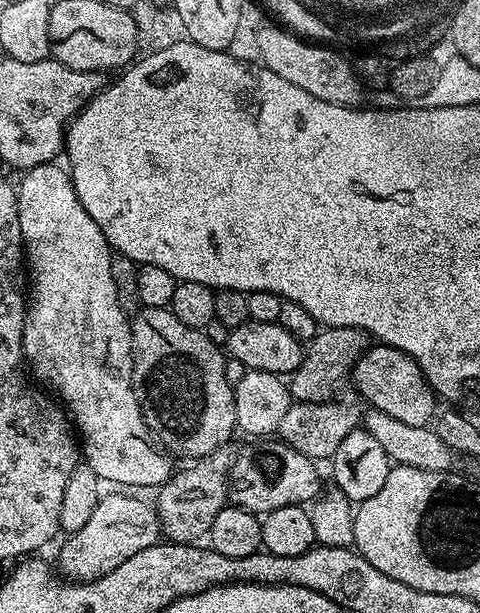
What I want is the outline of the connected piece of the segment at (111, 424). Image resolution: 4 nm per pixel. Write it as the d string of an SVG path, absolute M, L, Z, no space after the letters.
M58 163L37 165L25 170L21 177L16 192L24 261L28 266L28 308L22 332L25 364L28 369L30 365L40 380L50 384L51 394L62 396L61 404L80 438L84 464L96 471L98 480L103 483L115 481L118 487L134 485L149 490L154 487L154 477L146 473L138 475L132 461L124 459L128 443L134 445L132 451L140 451L142 455L142 443L152 440L144 437L152 437L152 434L146 427L142 407L134 394L134 382L130 379L130 363L134 360L130 350L130 321L118 302L120 291L112 279L110 244L100 227L96 227L96 219L84 211L69 172L63 166L61 169Z

